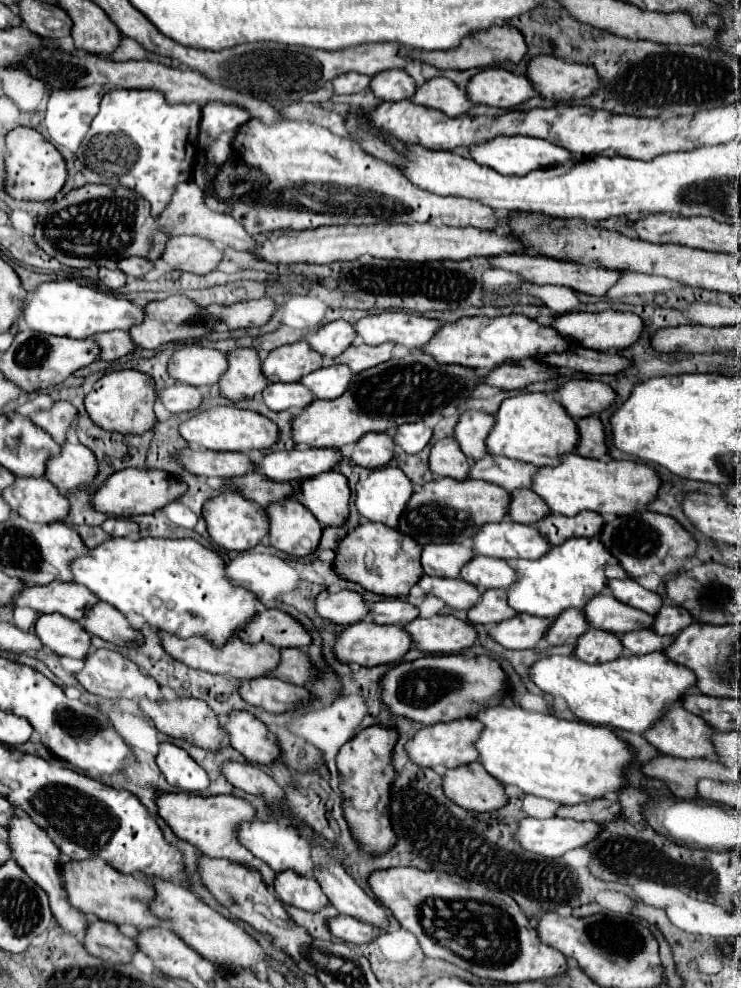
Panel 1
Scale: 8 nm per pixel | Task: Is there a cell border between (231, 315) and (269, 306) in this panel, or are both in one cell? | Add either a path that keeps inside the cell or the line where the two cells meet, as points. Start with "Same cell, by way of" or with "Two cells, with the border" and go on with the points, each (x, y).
Same cell, by way of (250, 313)

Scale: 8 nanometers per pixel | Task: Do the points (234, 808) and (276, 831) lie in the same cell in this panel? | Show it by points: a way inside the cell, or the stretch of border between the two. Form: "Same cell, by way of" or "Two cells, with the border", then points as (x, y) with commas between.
Two cells, with the border (255, 818), (251, 821), (244, 821), (238, 827), (237, 840), (253, 854), (255, 860), (263, 861), (276, 873)

